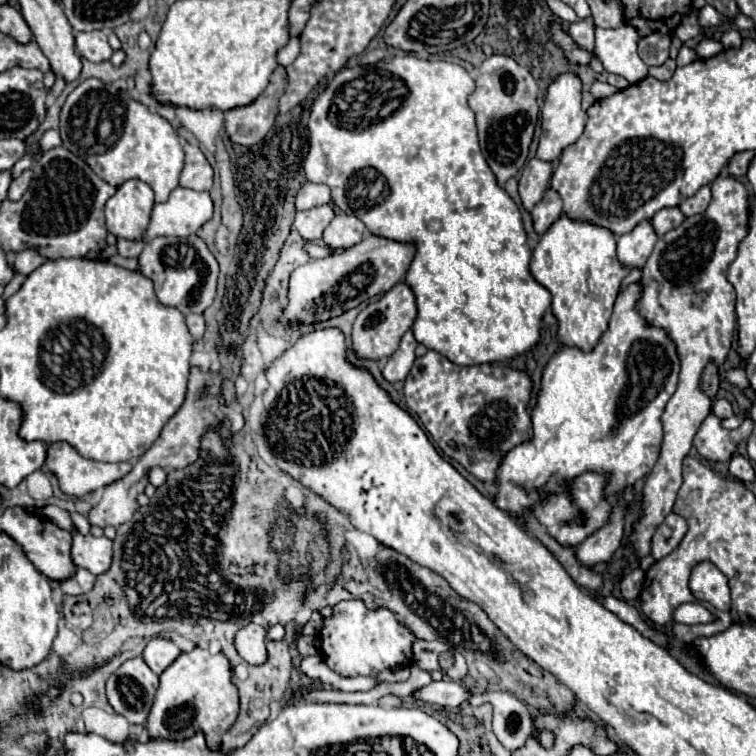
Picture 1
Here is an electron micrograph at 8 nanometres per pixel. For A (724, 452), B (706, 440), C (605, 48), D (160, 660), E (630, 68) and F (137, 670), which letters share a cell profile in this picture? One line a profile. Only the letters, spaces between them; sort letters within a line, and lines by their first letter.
A B
C E
D
F

